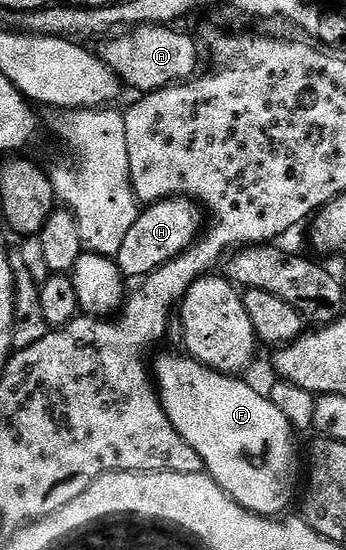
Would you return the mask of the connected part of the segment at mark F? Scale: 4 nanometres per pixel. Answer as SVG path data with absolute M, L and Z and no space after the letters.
M179 351L164 352L153 361L159 401L181 439L201 455L207 476L250 513L272 519L286 514L291 500L297 497L295 476L301 473L300 462L295 462L289 419L274 406L270 396L262 397L238 376L218 373Z

